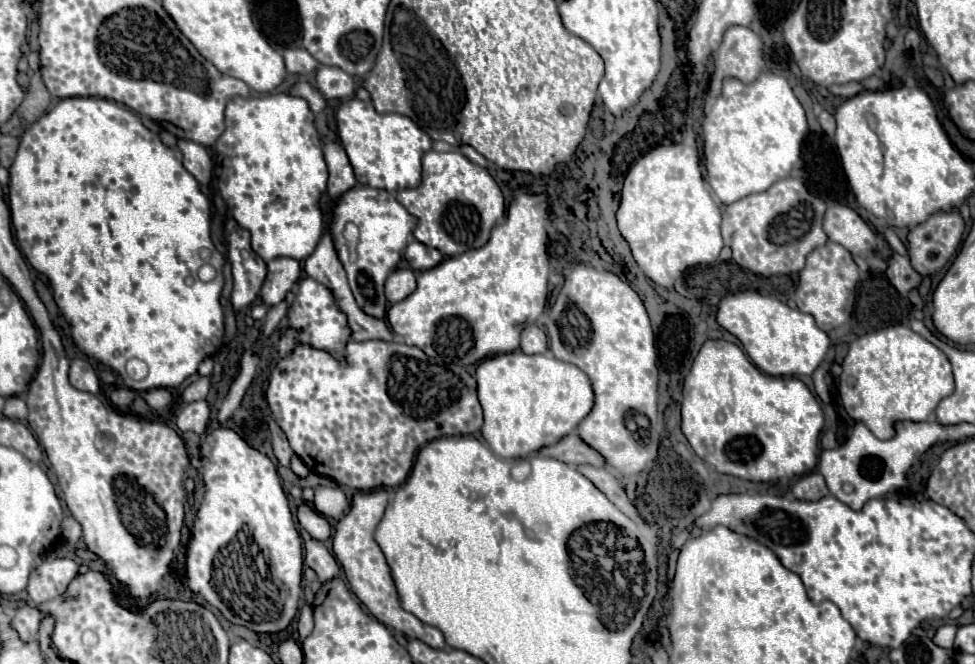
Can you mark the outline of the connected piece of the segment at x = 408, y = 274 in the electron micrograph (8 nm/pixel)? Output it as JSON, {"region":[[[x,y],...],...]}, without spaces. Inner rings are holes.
{"region":[[[395,269],[385,283],[385,297],[389,303],[403,301],[417,287],[417,275],[411,269]]]}

